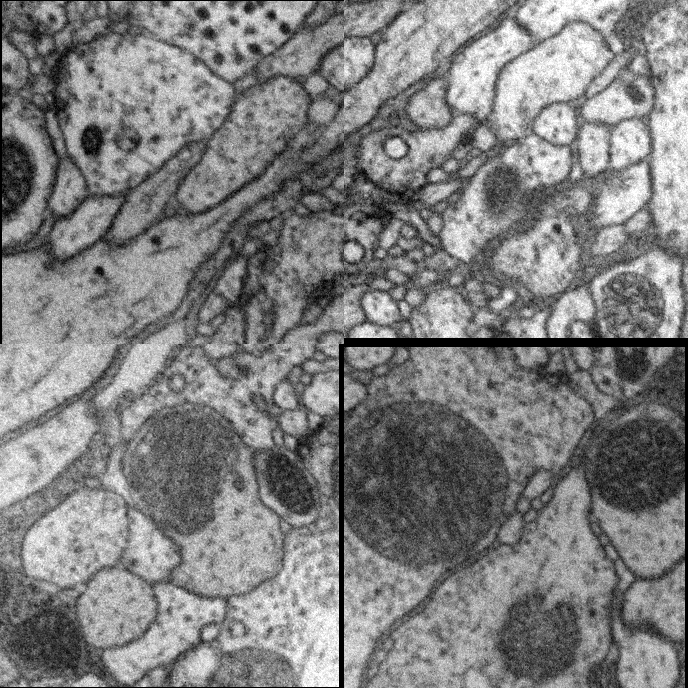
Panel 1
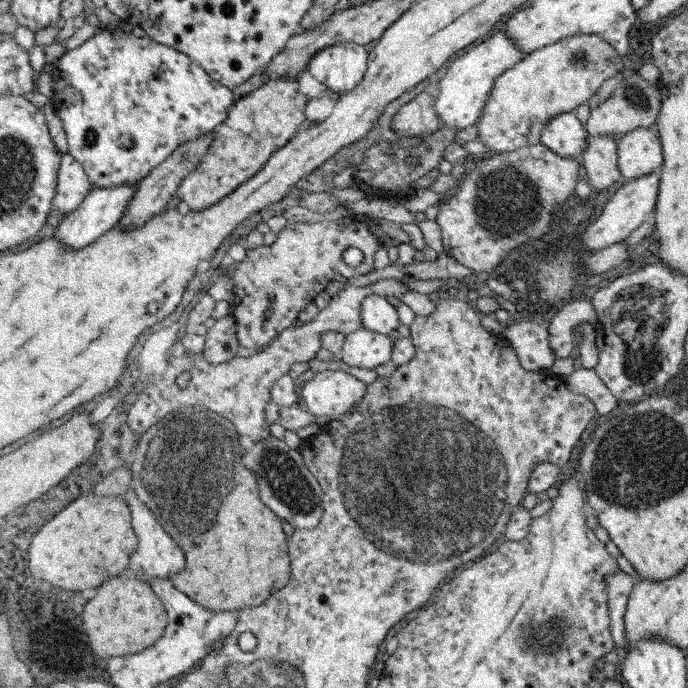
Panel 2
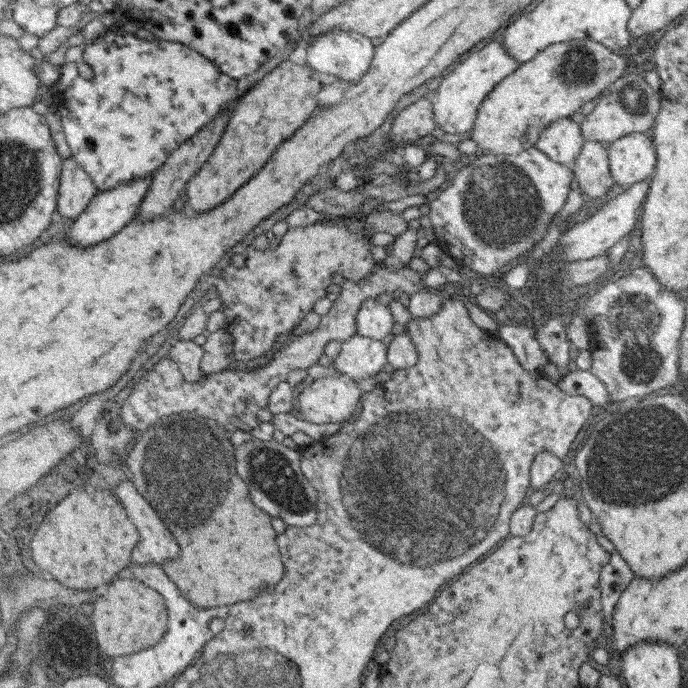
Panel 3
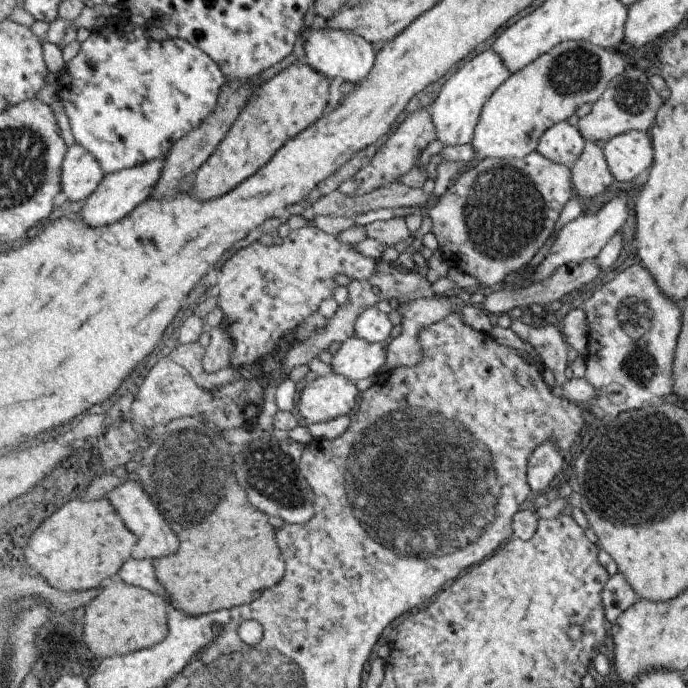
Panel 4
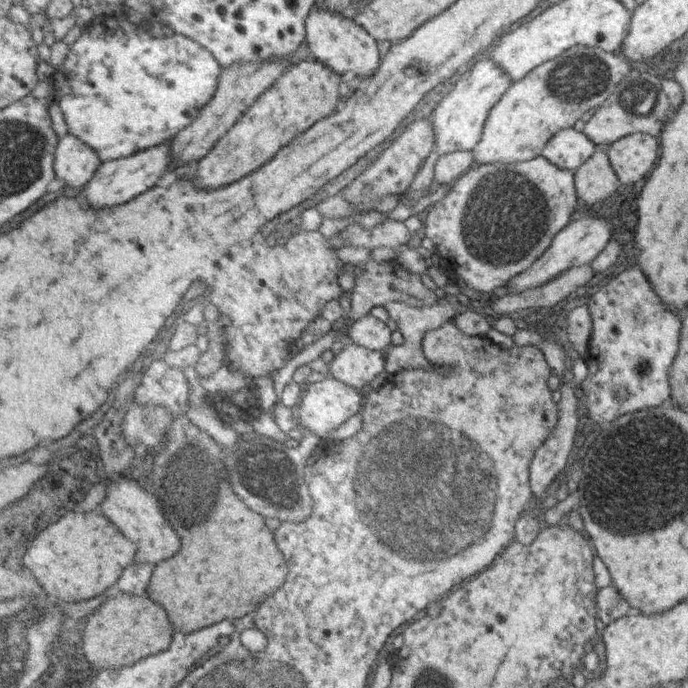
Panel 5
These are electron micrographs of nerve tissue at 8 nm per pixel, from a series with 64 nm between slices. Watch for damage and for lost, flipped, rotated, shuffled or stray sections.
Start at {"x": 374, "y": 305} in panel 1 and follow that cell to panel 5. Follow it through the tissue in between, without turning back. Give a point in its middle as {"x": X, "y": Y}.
{"x": 371, "y": 333}

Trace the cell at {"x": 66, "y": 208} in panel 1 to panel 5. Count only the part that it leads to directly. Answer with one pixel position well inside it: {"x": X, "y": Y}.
{"x": 78, "y": 162}

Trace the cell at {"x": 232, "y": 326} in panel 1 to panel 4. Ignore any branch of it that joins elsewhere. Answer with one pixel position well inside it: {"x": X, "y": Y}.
{"x": 218, "y": 356}

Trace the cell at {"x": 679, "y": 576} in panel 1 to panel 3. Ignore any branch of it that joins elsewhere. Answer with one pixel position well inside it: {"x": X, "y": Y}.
{"x": 664, "y": 611}

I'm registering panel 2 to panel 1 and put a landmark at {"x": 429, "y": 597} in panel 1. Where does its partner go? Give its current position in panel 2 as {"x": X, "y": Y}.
{"x": 433, "y": 595}

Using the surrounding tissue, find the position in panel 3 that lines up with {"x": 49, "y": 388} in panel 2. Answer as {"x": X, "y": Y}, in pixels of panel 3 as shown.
{"x": 40, "y": 383}

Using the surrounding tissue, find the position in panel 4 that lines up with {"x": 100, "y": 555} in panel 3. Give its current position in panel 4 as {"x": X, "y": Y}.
{"x": 94, "y": 557}

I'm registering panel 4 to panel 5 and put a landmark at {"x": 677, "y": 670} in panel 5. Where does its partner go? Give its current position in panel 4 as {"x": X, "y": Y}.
{"x": 683, "y": 665}

